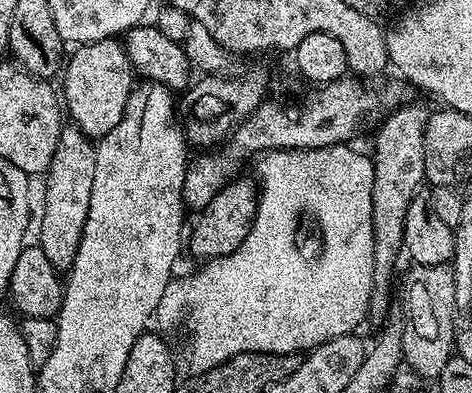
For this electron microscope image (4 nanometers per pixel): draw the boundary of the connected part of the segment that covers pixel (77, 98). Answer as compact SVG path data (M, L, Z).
M114 38L80 45L74 52L77 53L68 57L63 68L64 111L68 119L83 130L87 137L100 138L111 134L111 130L119 126L119 118L123 118L127 98L135 87L135 73L125 53L125 45L120 39Z

